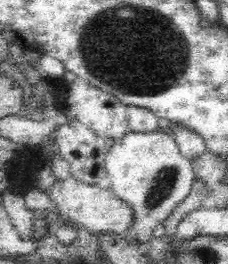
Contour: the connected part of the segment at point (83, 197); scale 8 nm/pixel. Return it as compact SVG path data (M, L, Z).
M71 175L64 181L56 181L45 191L45 195L57 207L55 211L38 211L38 215L41 215L41 218L45 220L49 234L55 233L61 224L71 224L75 230L85 228L97 237L109 233L123 236L132 225L133 210L130 210L127 203L118 199L110 187L103 190L98 187L98 184L89 185Z

